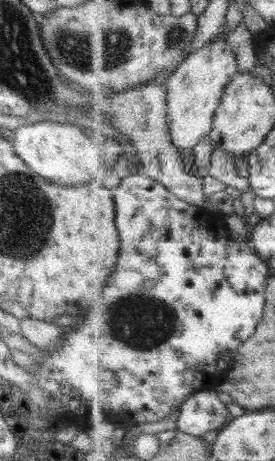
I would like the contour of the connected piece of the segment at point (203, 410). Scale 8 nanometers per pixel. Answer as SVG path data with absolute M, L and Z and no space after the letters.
M216 389L213 391L199 391L191 395L190 398L182 404L176 424L179 431L201 438L206 435L206 432L219 431L223 428L229 417L232 417L231 412L229 412L227 406L219 400L219 394Z

